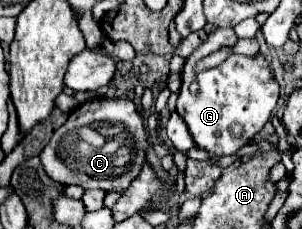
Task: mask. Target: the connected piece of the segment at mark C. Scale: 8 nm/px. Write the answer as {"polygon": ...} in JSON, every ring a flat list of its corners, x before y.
{"polygon":[[98,97,78,105,68,121,52,135,40,153,40,163,50,179,62,185,80,185,82,189,126,191,146,165,150,149,142,115,132,99]]}

